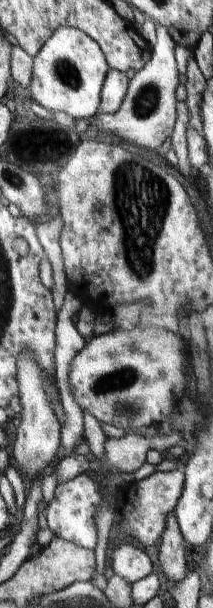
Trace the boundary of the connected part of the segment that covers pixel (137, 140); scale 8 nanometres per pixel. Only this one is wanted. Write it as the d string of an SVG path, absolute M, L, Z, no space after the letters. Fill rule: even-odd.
M160 23L156 24L155 30L157 31L157 42L151 46L152 59L140 70L137 71L135 76L129 81L127 94L124 101L120 106L120 109L115 114L104 114L100 112L100 115L94 119L90 119L90 123L94 123L94 127L106 135L116 135L120 139L124 139L128 143L134 143L134 145L140 145L144 149L152 149L157 151L160 145L173 134L175 123L177 120L176 109L176 88L178 85L178 68L176 67L176 58L174 58L174 47L176 47L175 41L168 33L168 30Z

